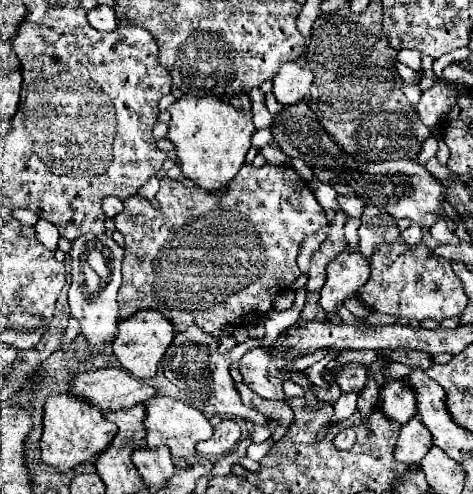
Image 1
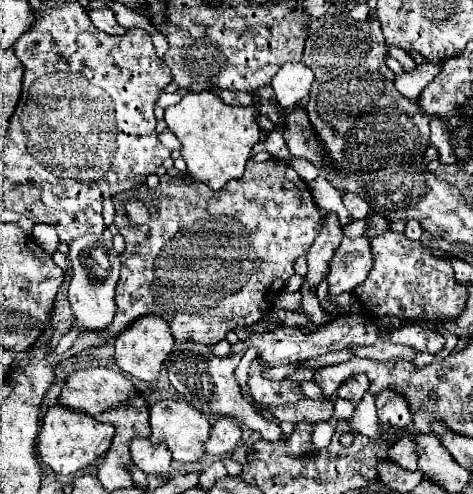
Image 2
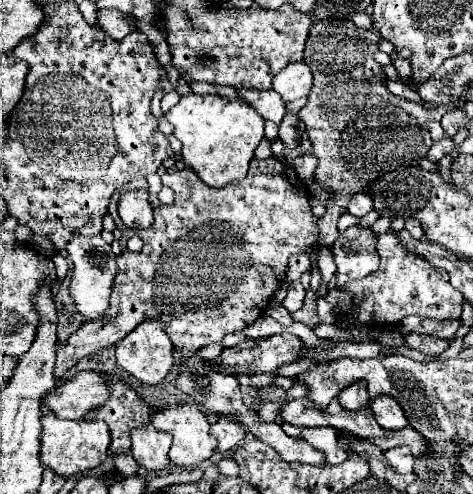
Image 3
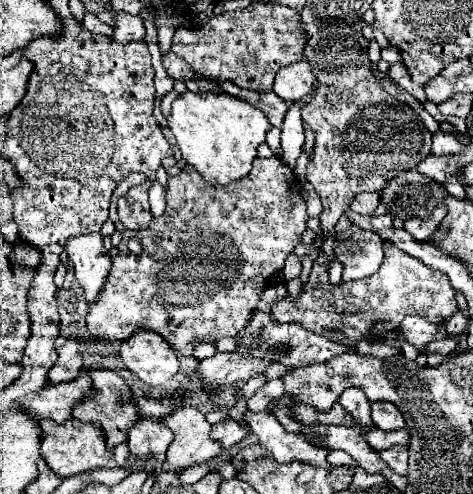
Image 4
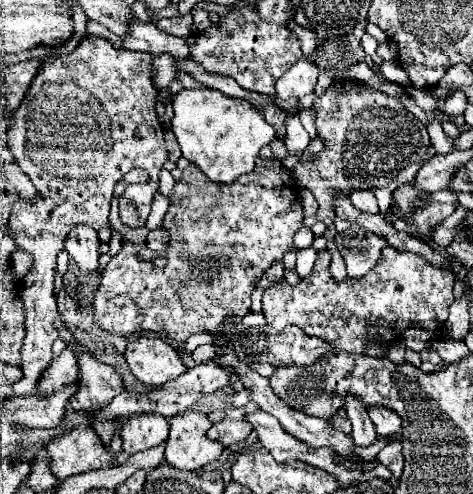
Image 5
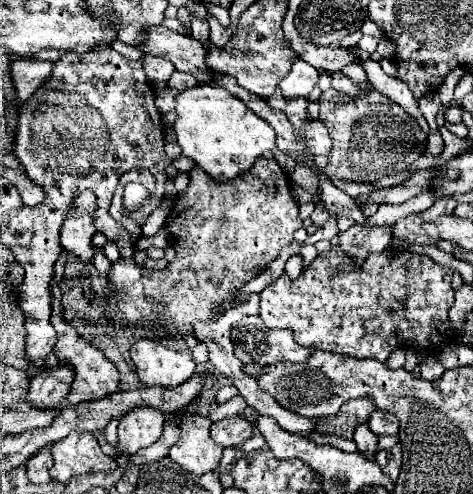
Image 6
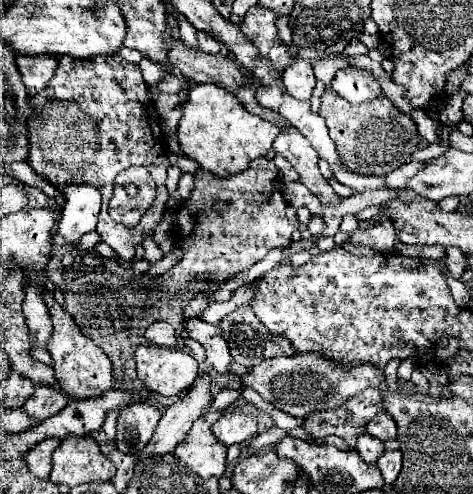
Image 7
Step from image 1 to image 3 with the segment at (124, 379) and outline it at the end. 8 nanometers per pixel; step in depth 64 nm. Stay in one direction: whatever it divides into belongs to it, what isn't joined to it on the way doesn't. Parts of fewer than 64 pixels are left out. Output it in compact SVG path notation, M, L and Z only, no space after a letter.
M100 370L78 372L64 384L56 386L54 392L46 394L42 404L60 418L80 420L92 412L92 408L100 408L100 404L108 400L108 378L110 374Z

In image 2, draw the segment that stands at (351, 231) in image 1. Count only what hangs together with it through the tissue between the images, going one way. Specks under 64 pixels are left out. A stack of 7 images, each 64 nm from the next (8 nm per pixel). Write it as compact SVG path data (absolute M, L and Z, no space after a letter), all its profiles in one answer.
M368 216L364 219L355 219L343 227L343 233L349 238L357 238L363 235L368 224Z

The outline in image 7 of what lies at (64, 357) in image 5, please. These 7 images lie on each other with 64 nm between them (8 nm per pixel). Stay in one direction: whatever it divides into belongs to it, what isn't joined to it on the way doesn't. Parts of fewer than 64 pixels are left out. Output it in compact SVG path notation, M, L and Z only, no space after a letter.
M34 384L34 394L26 400L24 410L34 418L48 418L60 412L68 404L68 398L62 394L58 386L50 384Z

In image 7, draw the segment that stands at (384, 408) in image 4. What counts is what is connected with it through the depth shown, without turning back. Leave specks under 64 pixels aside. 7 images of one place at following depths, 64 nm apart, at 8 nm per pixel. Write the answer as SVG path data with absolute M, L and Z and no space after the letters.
M378 412L366 426L366 432L378 440L392 440L396 438L396 422L386 412Z

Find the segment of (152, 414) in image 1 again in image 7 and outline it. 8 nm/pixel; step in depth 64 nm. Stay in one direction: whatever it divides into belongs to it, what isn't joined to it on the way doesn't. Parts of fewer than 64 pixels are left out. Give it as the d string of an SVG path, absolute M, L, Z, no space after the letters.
M204 418L196 420L188 436L174 448L174 456L200 478L220 478L226 470L226 446L212 436L210 424Z

